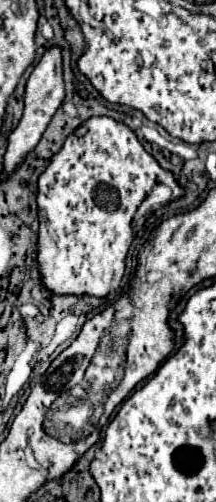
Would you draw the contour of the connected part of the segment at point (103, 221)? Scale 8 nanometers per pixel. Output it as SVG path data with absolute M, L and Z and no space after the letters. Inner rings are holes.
M92 117L88 119L88 131L84 137L78 137L74 133L70 133L62 145L62 149L50 159L48 167L44 169L44 173L40 175L38 179L38 219L40 219L40 227L38 227L38 271L40 271L40 281L42 285L54 293L54 295L76 295L76 297L82 297L82 295L92 295L92 297L108 297L110 293L114 293L118 287L120 287L120 281L124 277L124 269L126 269L126 255L128 255L128 249L130 249L130 243L132 243L132 219L134 219L134 213L136 209L140 207L140 203L150 195L150 191L158 185L158 183L164 183L172 189L174 193L174 199L180 199L184 197L184 187L176 181L174 173L172 171L166 171L158 165L158 161L142 147L142 143L136 139L134 131L130 131L124 123L118 123L110 117Z

